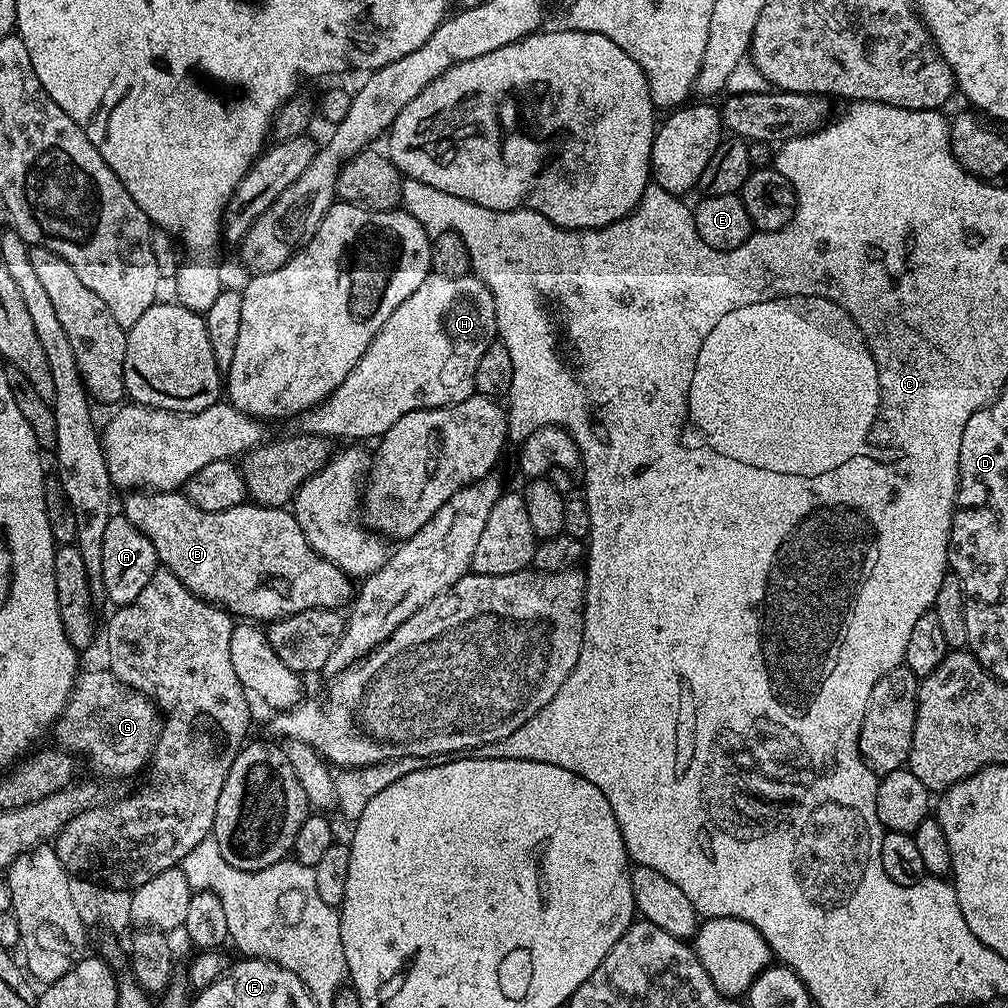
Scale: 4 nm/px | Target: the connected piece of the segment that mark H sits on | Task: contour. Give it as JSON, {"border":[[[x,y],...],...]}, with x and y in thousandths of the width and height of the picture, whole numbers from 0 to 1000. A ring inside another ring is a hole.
{"border":[[[426,272],[419,284],[415,284],[415,288],[411,288],[411,292],[407,292],[407,296],[403,296],[403,300],[399,300],[383,319],[379,319],[375,331],[367,343],[363,343],[363,351],[359,351],[355,363],[343,371],[343,379],[331,386],[317,402],[297,414],[297,428],[322,435],[334,433],[341,437],[337,438],[365,438],[361,437],[368,433],[380,434],[395,415],[417,405],[444,405],[458,399],[472,389],[470,367],[474,365],[474,355],[478,355],[492,332],[488,293],[472,273],[442,276]]]}

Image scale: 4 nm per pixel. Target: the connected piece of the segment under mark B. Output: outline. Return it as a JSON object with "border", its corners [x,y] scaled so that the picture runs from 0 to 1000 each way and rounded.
{"border":[[[131,486],[123,496],[121,511],[153,542],[159,560],[168,563],[193,591],[225,603],[231,612],[246,617],[269,617],[309,603],[336,604],[351,591],[351,579],[335,562],[323,558],[304,538],[304,532],[285,503],[265,504],[243,498],[228,506],[202,506],[188,498],[182,487]]]}

